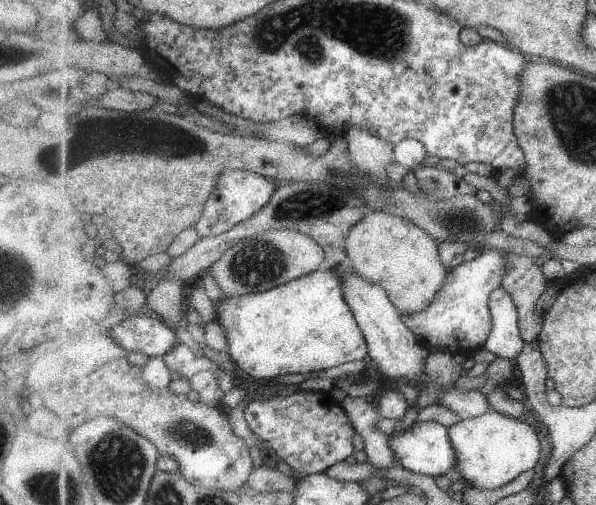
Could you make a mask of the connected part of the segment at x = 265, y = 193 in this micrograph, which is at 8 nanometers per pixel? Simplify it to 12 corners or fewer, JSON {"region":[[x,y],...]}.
{"region":[[247,169],[219,178],[197,224],[232,230],[262,211],[279,182]]}

